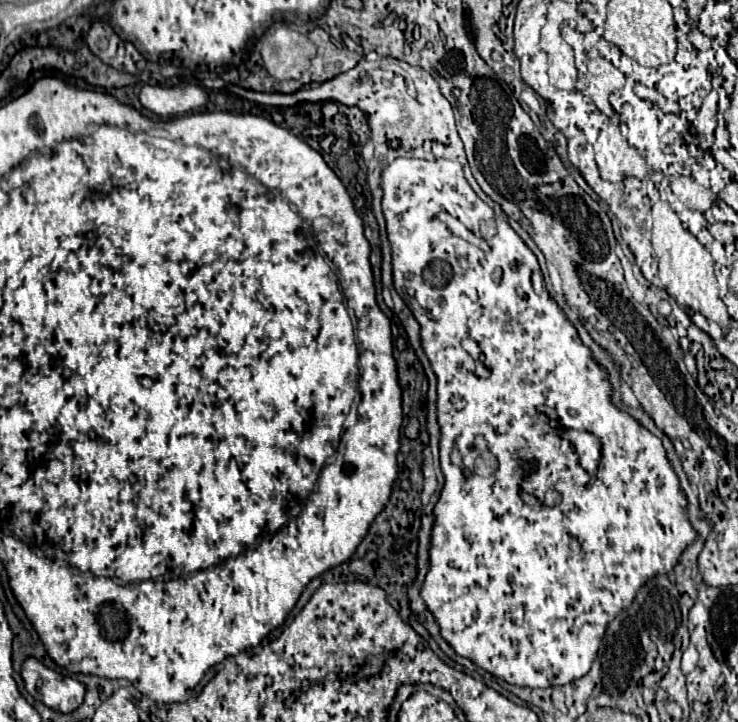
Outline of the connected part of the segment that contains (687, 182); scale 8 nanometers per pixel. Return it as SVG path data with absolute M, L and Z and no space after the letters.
M689 176L670 177L670 186L675 196L689 208L696 211L707 211L712 207L716 195L699 185Z

